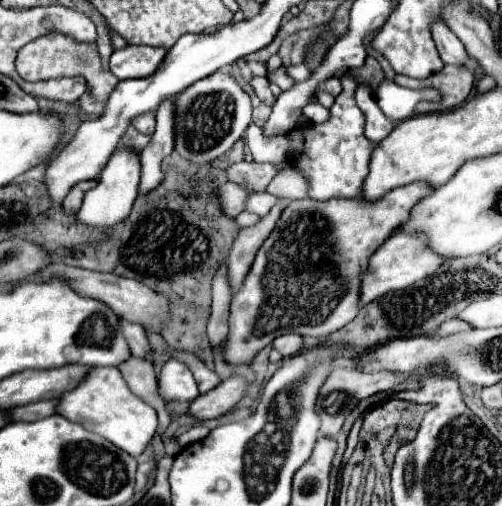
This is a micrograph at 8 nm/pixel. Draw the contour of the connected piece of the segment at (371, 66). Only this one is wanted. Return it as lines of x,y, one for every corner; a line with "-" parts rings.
368,56
366,66
362,66
362,70
352,70
350,74
354,74
354,78
358,82
368,82
372,86
372,90
376,90
376,86
384,80
384,72
382,72
380,64
372,56

